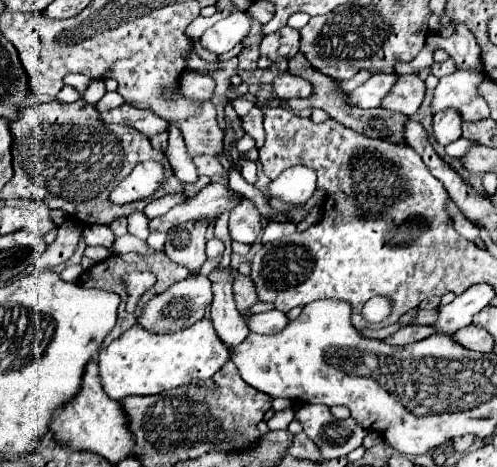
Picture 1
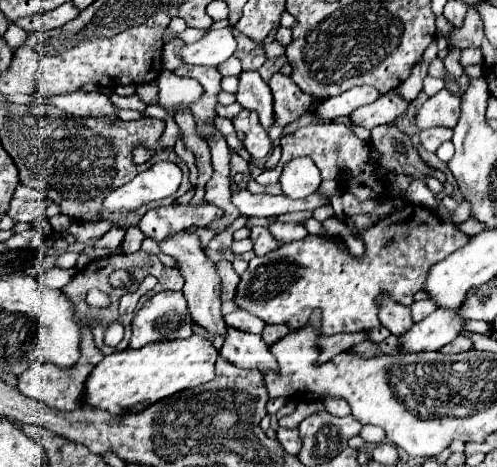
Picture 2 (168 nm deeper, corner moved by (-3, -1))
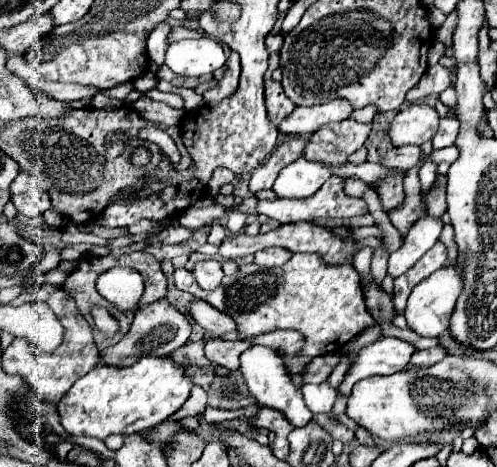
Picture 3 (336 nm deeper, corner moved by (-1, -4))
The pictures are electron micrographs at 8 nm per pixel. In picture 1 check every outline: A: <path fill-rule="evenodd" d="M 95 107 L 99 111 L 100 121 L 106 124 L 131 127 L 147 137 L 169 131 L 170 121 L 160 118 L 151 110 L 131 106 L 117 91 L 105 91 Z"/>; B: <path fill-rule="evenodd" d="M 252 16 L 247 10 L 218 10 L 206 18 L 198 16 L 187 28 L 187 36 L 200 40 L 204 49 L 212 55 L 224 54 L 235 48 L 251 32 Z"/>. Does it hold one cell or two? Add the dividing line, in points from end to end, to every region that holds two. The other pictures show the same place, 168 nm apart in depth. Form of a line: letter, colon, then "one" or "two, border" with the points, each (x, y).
A: two, border (126, 103), (112, 109), (99, 112)
B: two, border (231, 14), (212, 24), (200, 36), (200, 39)

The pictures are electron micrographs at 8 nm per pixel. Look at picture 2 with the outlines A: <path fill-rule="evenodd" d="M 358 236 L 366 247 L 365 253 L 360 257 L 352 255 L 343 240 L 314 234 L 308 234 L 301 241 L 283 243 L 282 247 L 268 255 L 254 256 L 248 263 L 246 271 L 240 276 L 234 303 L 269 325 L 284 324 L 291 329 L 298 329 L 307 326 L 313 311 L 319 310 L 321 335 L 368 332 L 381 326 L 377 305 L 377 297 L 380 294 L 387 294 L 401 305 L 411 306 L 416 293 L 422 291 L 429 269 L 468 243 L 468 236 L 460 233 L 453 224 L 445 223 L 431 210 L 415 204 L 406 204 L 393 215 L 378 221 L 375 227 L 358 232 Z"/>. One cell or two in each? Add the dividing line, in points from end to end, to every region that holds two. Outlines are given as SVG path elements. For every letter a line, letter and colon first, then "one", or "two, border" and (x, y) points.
A: one

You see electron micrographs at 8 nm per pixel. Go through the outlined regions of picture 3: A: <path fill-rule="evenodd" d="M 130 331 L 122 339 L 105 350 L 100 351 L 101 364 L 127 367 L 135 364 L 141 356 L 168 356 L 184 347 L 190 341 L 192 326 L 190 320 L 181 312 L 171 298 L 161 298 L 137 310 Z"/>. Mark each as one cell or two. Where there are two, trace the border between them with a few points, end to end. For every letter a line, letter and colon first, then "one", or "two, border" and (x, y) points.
A: one

